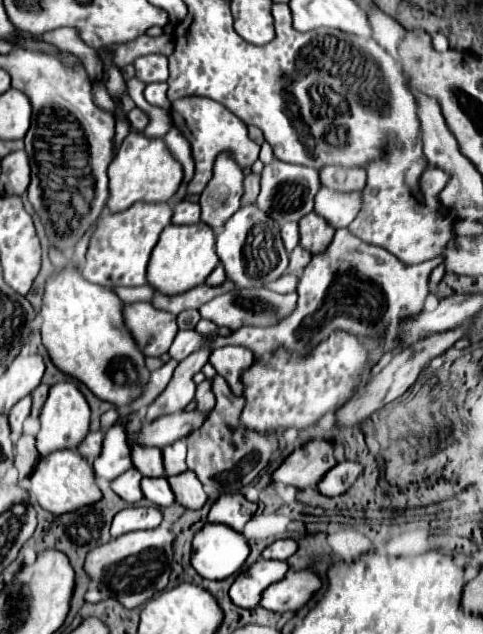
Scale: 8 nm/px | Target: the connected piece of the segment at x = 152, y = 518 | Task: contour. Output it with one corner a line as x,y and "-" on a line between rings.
126,508
118,512
112,520
112,538
118,538
134,530
158,528
162,522
162,512
158,508

